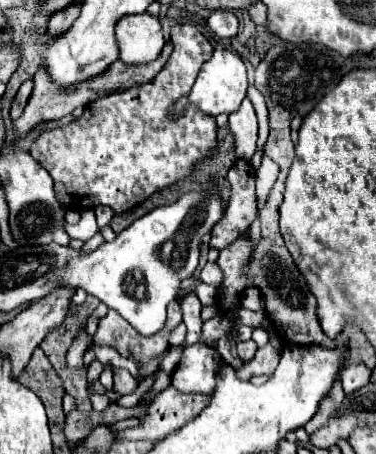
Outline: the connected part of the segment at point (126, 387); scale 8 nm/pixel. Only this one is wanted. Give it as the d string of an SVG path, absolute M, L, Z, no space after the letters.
M114 370L114 390L116 390L120 396L132 394L136 388L138 388L136 378L134 378L128 370Z

